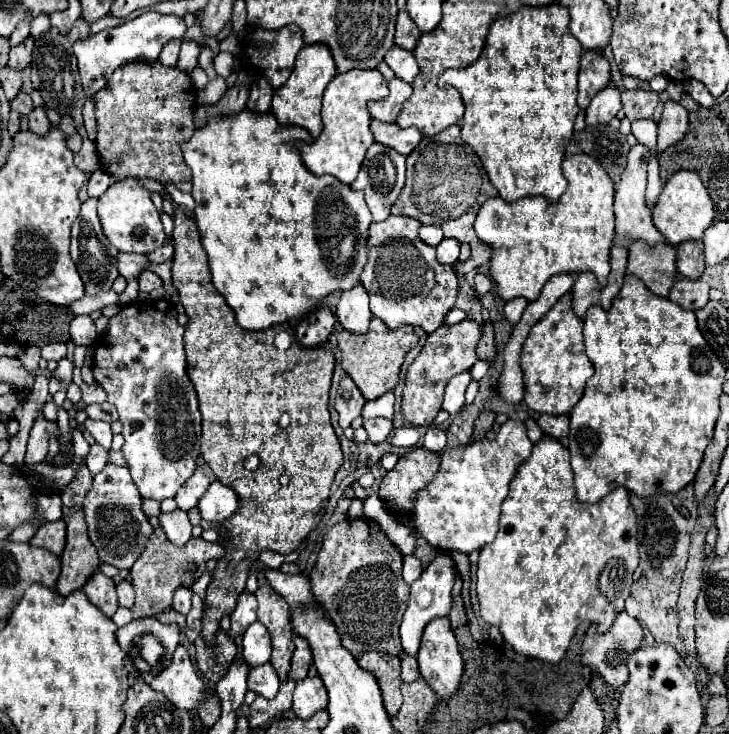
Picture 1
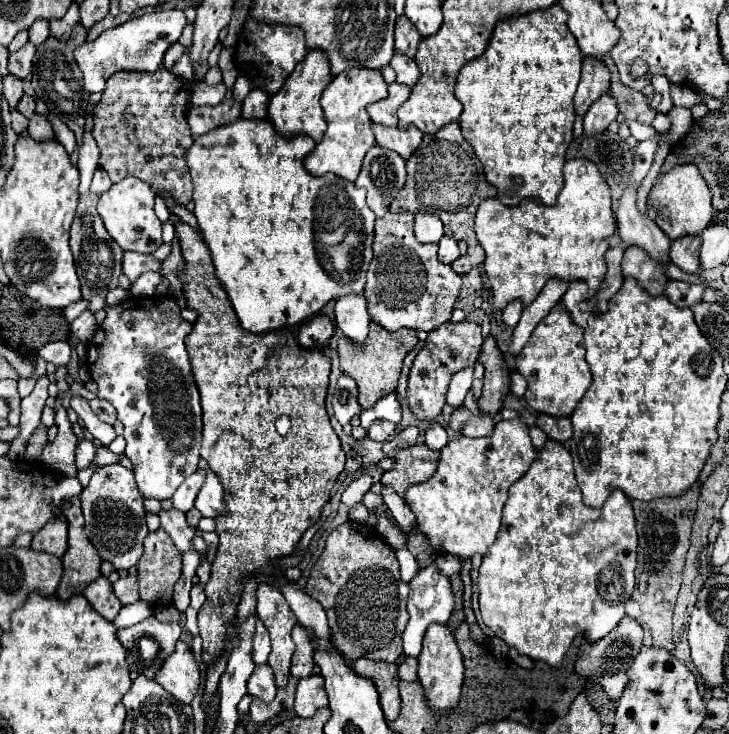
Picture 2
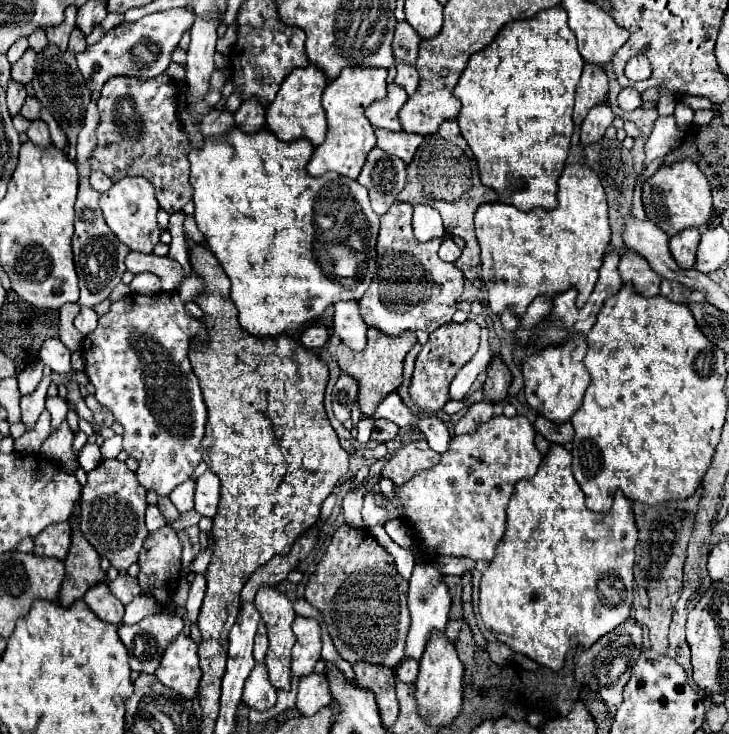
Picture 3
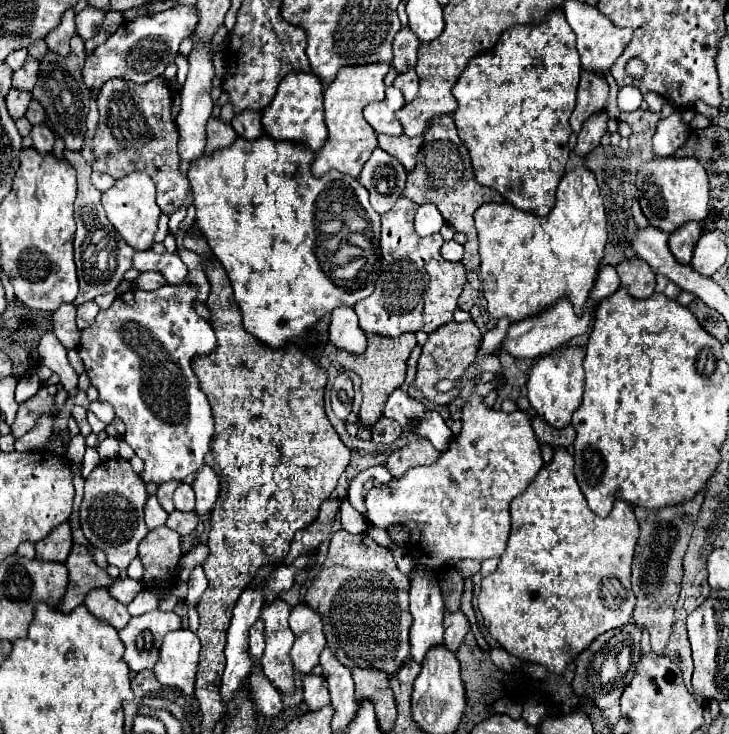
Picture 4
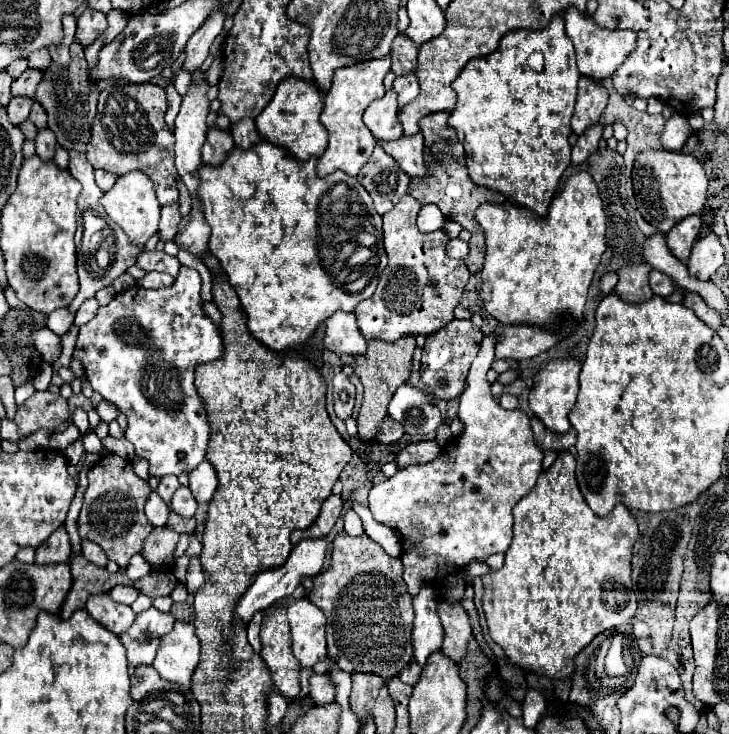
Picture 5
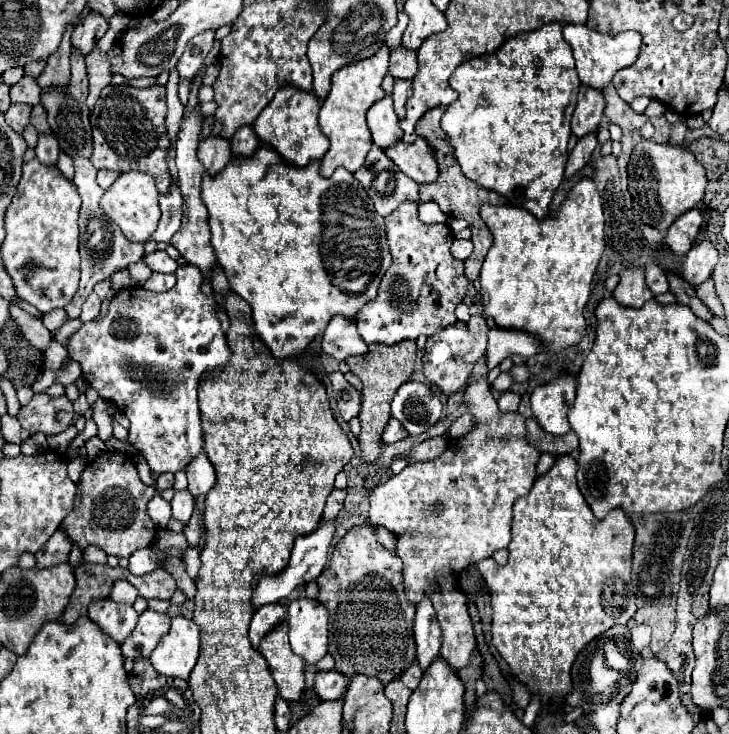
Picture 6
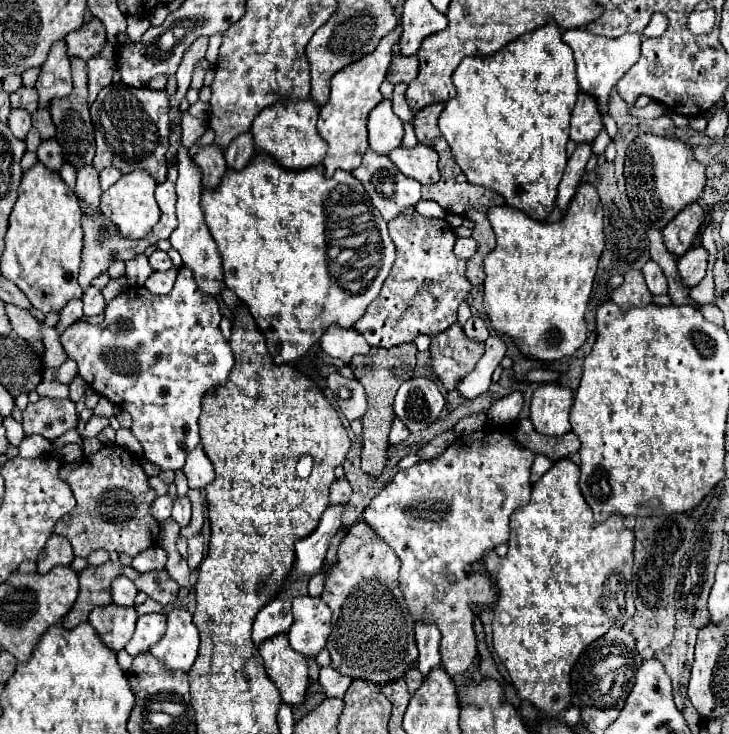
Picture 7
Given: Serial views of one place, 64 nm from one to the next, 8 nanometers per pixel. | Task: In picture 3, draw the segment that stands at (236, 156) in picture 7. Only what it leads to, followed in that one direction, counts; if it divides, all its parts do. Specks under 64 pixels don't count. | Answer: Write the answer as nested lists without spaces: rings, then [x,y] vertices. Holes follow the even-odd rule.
[[[244,100],[236,112],[236,126],[244,132],[256,132],[266,124],[266,106],[260,100]]]

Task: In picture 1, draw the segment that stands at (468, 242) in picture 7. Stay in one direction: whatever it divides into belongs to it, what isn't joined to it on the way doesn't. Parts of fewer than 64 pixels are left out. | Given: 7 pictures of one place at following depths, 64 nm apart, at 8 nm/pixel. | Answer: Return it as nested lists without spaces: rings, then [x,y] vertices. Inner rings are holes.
[[[444,238],[436,246],[436,254],[438,254],[440,264],[454,264],[458,260],[458,254],[460,254],[460,242],[452,240],[452,238]]]

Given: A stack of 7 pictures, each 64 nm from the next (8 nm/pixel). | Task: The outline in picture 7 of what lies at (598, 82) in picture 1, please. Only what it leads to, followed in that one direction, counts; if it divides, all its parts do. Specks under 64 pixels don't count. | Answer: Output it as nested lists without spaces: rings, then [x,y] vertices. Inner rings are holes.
[[[580,92],[578,102],[572,110],[572,122],[570,122],[570,138],[576,144],[592,142],[602,128],[602,114],[598,108],[598,100],[592,94]]]

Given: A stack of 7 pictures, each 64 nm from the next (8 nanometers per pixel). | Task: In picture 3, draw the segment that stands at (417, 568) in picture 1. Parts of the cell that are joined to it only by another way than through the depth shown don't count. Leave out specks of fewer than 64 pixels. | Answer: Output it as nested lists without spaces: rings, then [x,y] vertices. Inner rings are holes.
[[[374,526],[374,528],[370,528],[370,532],[372,532],[372,536],[378,540],[378,544],[380,546],[384,546],[394,558],[396,558],[396,568],[398,568],[398,574],[404,578],[404,580],[410,580],[410,574],[412,574],[412,568],[414,568],[414,564],[416,564],[416,560],[414,560],[414,556],[412,556],[412,552],[410,550],[404,550],[404,548],[400,548],[388,534],[386,534],[386,530],[384,530],[384,526]]]

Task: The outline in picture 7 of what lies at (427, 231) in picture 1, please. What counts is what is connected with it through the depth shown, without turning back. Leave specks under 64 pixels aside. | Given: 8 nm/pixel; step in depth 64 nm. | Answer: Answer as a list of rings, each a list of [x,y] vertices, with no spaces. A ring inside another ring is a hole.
[[[420,200],[416,204],[418,214],[422,214],[424,218],[446,218],[446,212],[438,206],[438,202],[434,200]]]

